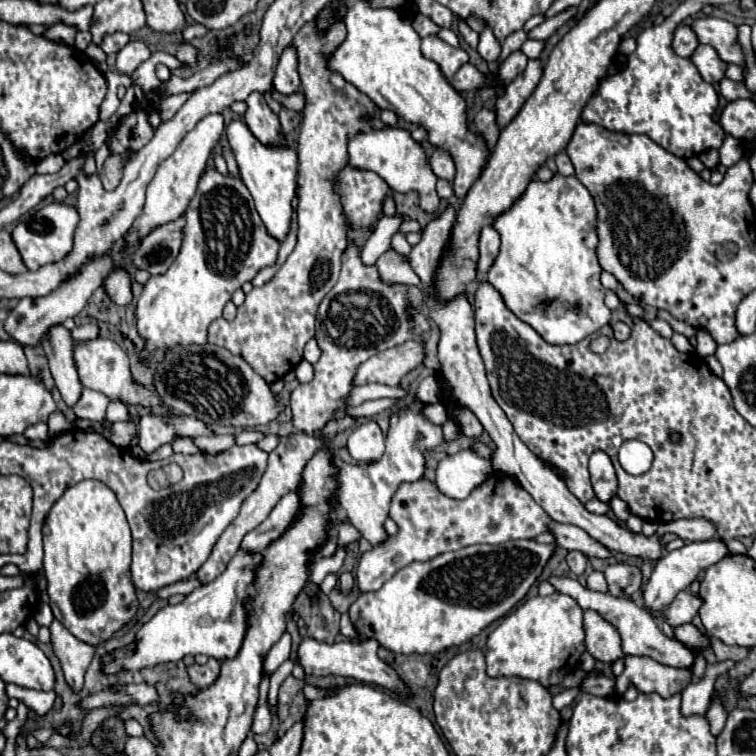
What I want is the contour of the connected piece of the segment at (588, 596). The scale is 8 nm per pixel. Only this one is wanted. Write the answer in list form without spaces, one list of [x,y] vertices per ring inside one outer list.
[[[551,575],[547,579],[559,593],[565,593],[565,595],[571,595],[579,605],[581,609],[595,609],[599,611],[609,623],[613,623],[623,639],[623,653],[625,655],[641,655],[641,657],[651,657],[655,659],[657,663],[661,665],[667,665],[667,667],[677,667],[677,669],[691,669],[693,667],[693,655],[691,651],[679,643],[677,639],[669,639],[667,635],[663,635],[661,627],[657,625],[655,617],[651,613],[647,613],[645,609],[637,607],[631,599],[625,599],[625,597],[613,597],[609,593],[597,593],[597,591],[591,591],[587,587],[583,587],[579,581],[575,579],[569,579],[569,577],[555,577]]]

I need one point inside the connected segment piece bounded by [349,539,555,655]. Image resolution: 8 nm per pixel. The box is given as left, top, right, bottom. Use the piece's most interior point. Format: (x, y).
(426, 607)

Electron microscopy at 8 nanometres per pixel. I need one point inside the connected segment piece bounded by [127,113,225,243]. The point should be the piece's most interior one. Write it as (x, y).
(173, 186)

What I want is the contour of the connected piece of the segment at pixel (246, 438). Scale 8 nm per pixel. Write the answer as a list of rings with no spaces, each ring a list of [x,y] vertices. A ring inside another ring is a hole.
[[[243,431],[240,434],[236,435],[236,444],[237,445],[246,445],[251,443],[257,443],[263,439],[264,435],[258,431]]]

